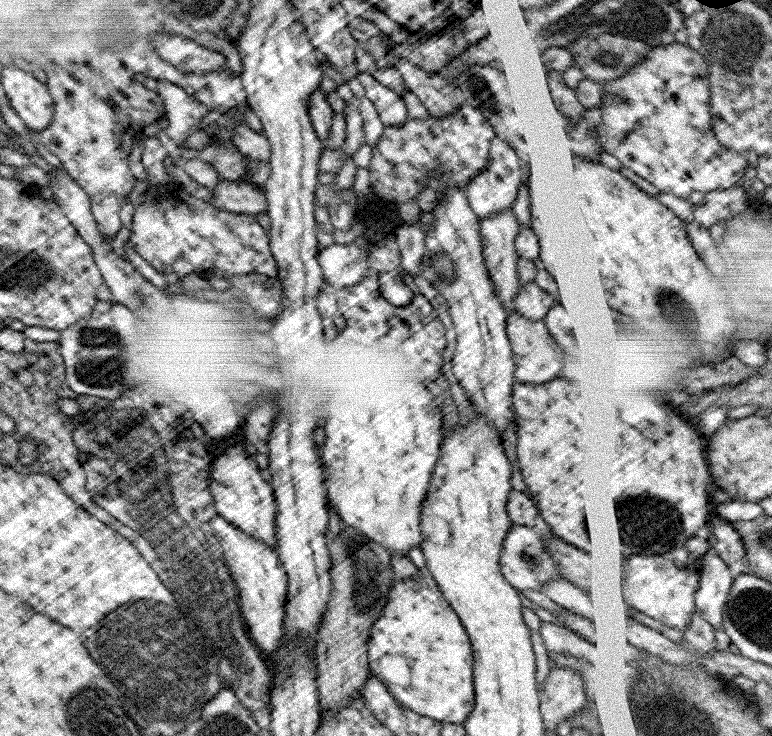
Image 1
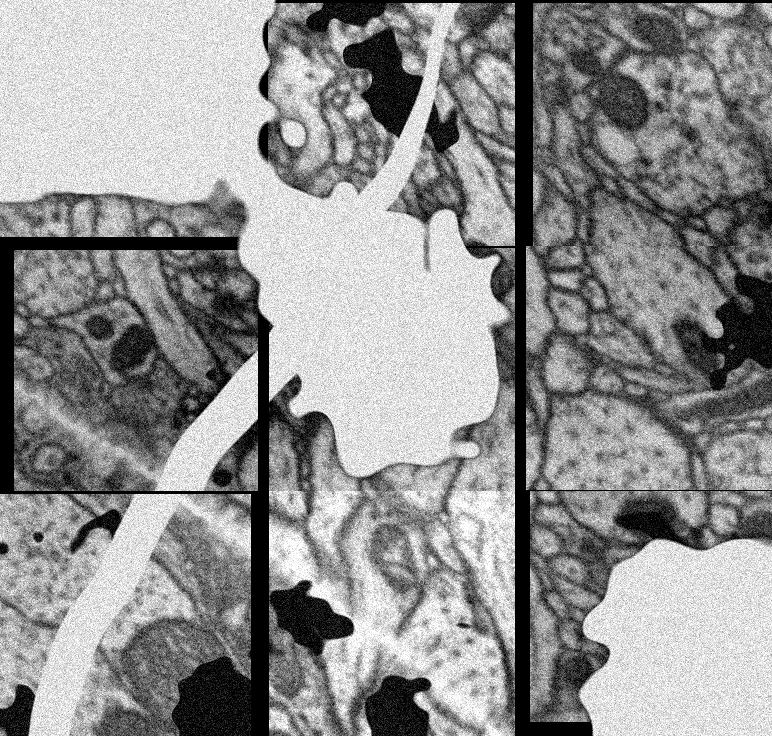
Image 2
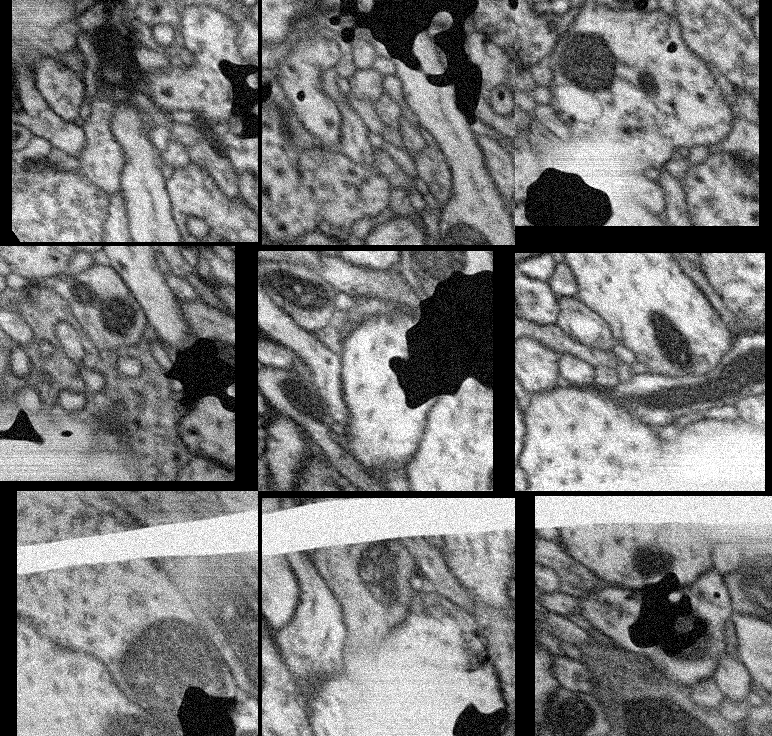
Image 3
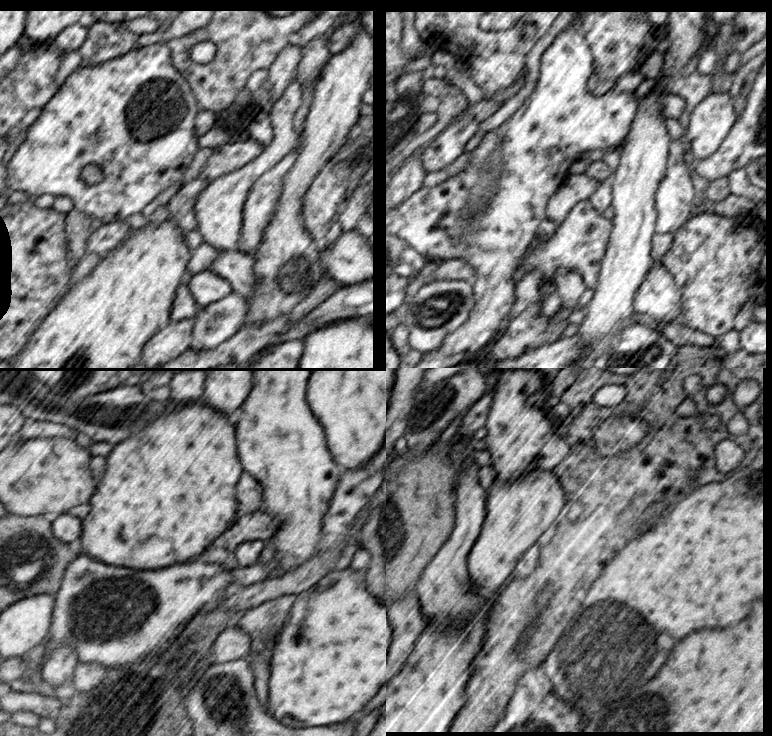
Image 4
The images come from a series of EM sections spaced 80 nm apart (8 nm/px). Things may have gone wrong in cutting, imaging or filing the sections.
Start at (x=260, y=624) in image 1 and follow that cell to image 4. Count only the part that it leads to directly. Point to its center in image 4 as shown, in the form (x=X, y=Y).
(x=517, y=514)

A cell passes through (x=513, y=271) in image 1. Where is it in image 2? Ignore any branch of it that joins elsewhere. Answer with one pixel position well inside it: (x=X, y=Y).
(x=554, y=228)

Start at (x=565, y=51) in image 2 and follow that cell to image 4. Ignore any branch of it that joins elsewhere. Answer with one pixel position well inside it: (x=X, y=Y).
(x=247, y=39)

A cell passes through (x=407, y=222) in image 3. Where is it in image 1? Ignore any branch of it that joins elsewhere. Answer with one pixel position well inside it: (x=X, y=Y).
(x=343, y=265)

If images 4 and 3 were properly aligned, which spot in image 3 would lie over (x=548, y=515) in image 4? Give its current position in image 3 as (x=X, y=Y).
(x=230, y=501)

